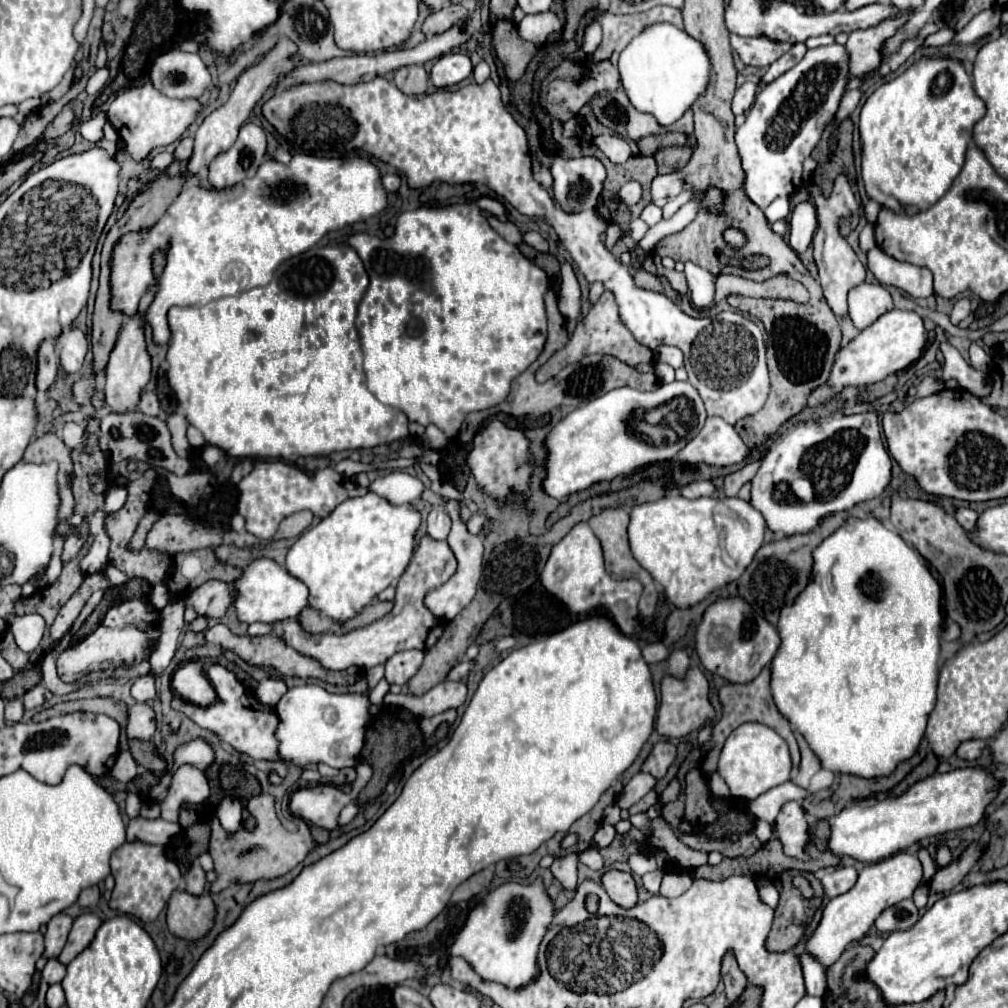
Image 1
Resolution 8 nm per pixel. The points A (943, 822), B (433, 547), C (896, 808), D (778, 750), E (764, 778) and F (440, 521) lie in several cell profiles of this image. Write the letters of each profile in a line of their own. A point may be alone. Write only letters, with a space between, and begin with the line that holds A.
A C
B
D E
F

